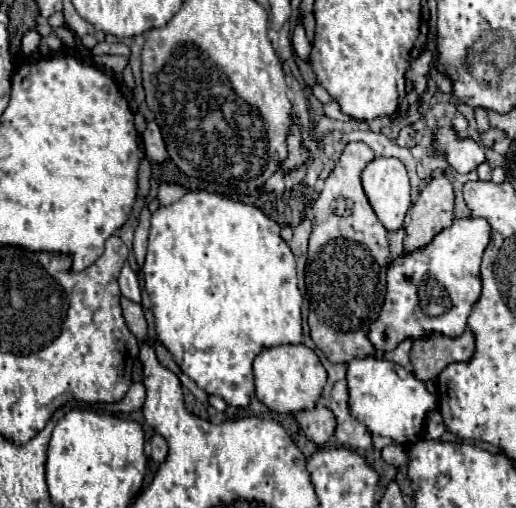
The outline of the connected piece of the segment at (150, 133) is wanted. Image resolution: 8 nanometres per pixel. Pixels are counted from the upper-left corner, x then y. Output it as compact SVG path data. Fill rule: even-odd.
M148 121L142 139L144 139L146 155L152 161L162 163L166 159L166 145L164 145L164 139L162 139L162 133L160 133L160 127L156 125L156 121Z

